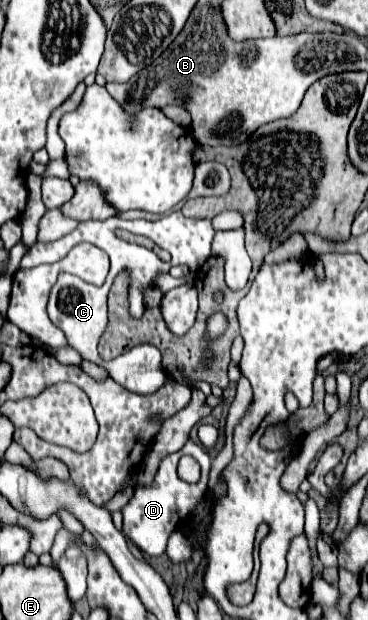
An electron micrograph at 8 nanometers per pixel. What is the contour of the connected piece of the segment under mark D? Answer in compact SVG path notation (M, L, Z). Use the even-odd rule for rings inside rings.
M192 439L186 441L186 445L168 455L166 459L162 459L158 473L154 477L152 485L140 485L134 491L134 497L128 501L128 505L122 509L124 515L124 533L150 557L158 557L166 551L166 541L170 537L170 533L176 529L176 525L180 521L188 521L190 513L194 511L194 507L200 503L200 499L206 495L206 483L208 483L208 471L210 471L210 457L208 453L196 445ZM182 455L190 455L198 461L200 465L200 479L196 485L188 485L186 481L182 481L176 473L178 461Z

